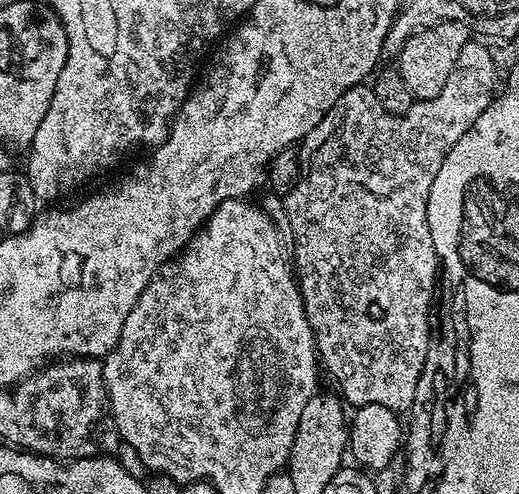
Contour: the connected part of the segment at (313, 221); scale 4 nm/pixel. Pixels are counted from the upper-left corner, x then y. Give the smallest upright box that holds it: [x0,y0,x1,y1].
[283,41,496,413]

